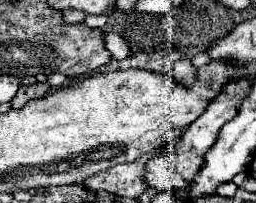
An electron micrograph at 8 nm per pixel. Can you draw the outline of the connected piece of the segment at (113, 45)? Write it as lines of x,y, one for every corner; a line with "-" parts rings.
107,33
105,41
107,41
107,49
113,55
113,59
125,59
125,57
129,57
129,47
127,47
127,43
119,35

